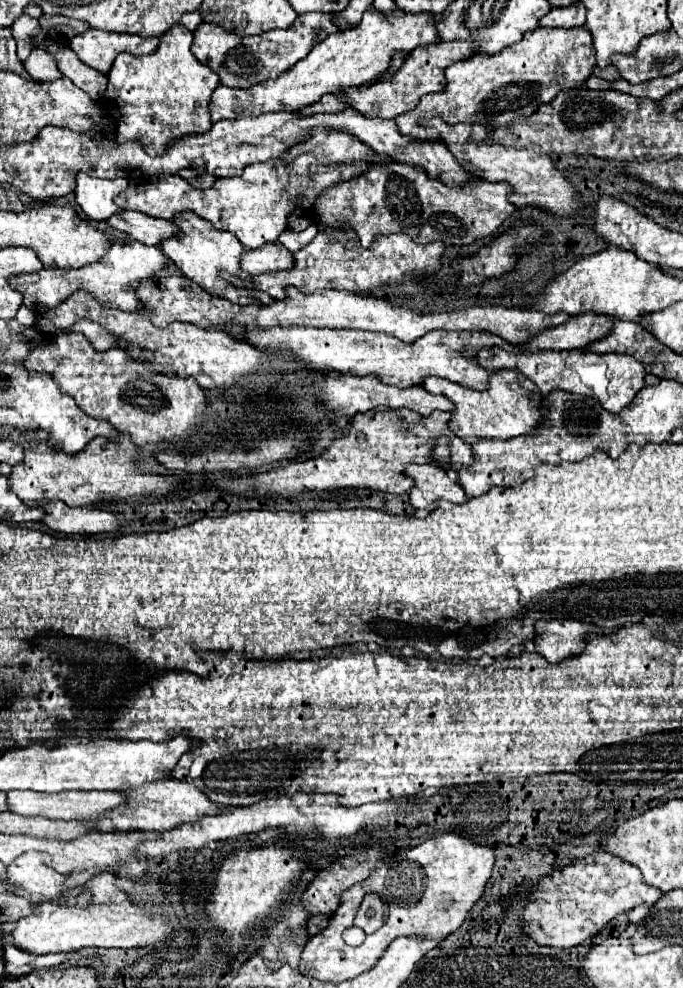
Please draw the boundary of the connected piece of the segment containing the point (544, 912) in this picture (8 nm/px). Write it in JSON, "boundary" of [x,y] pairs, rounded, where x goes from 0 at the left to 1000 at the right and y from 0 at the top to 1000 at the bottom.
{"boundary":[[[884,860],[843,870],[826,879],[817,889],[805,887],[799,891],[805,895],[796,897],[794,893],[796,891],[791,891],[782,903],[773,905],[773,913],[764,923],[764,931],[770,933],[767,943],[788,957],[820,962],[852,955],[855,951],[881,943],[905,925],[919,923],[934,915],[955,917],[969,907],[969,901],[952,899],[940,893],[937,881],[931,877],[917,874],[905,866]]]}

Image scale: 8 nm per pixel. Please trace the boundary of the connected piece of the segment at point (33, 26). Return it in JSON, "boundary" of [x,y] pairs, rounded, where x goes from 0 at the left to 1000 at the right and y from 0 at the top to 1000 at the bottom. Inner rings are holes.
{"boundary":[[[32,14],[20,24],[16,26],[16,32],[23,38],[25,57],[32,63],[44,57],[44,53],[61,45],[64,40],[64,34],[61,34],[61,28],[56,24],[56,20]]]}

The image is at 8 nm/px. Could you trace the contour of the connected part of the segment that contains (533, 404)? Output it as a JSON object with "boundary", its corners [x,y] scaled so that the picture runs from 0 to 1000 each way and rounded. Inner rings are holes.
{"boundary":[[[732,374],[717,383],[714,395],[706,397],[688,395],[682,391],[671,391],[665,387],[659,389],[644,383],[624,383],[621,393],[630,395],[633,399],[656,401],[668,409],[668,415],[662,417],[662,425],[659,425],[659,435],[685,449],[694,449],[703,443],[747,445],[755,441],[782,439],[782,435],[794,427],[794,417],[791,417],[794,401],[782,391],[782,387],[773,385],[767,379],[761,379],[758,374]]]}

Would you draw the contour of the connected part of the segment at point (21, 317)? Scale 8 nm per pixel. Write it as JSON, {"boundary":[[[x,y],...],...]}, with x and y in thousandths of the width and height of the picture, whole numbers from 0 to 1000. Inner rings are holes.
{"boundary":[[[29,310],[29,314],[23,316],[23,326],[26,326],[26,328],[32,328],[32,330],[50,330],[53,320],[50,320],[50,316],[47,316],[44,312]]]}

